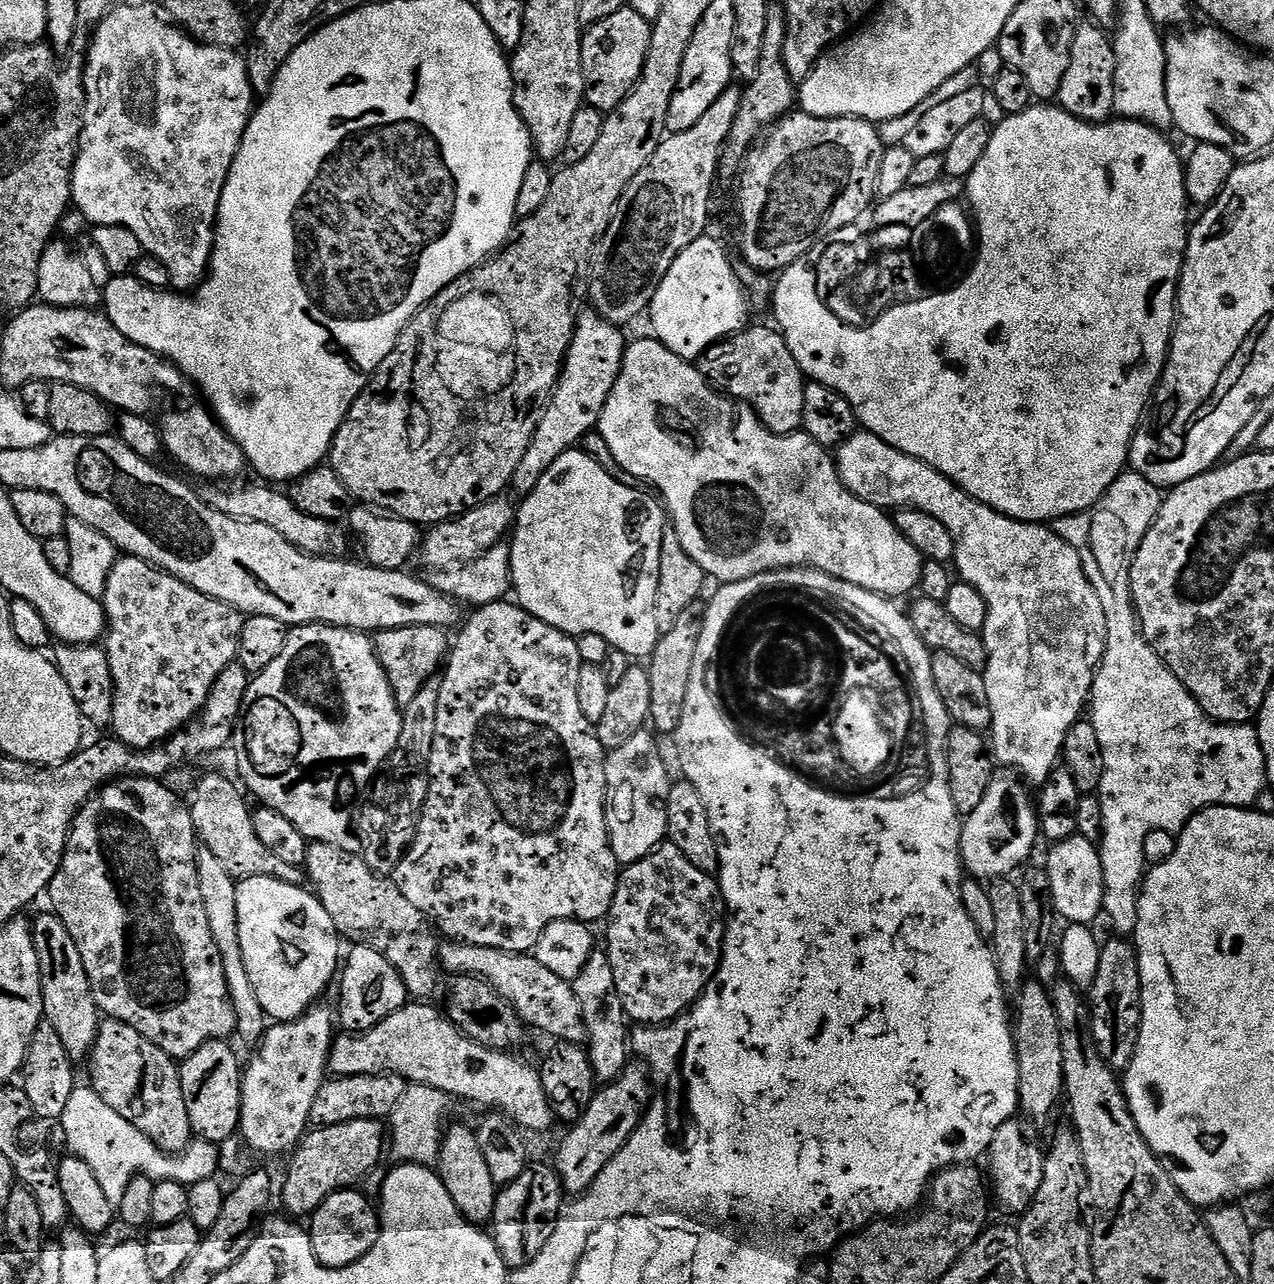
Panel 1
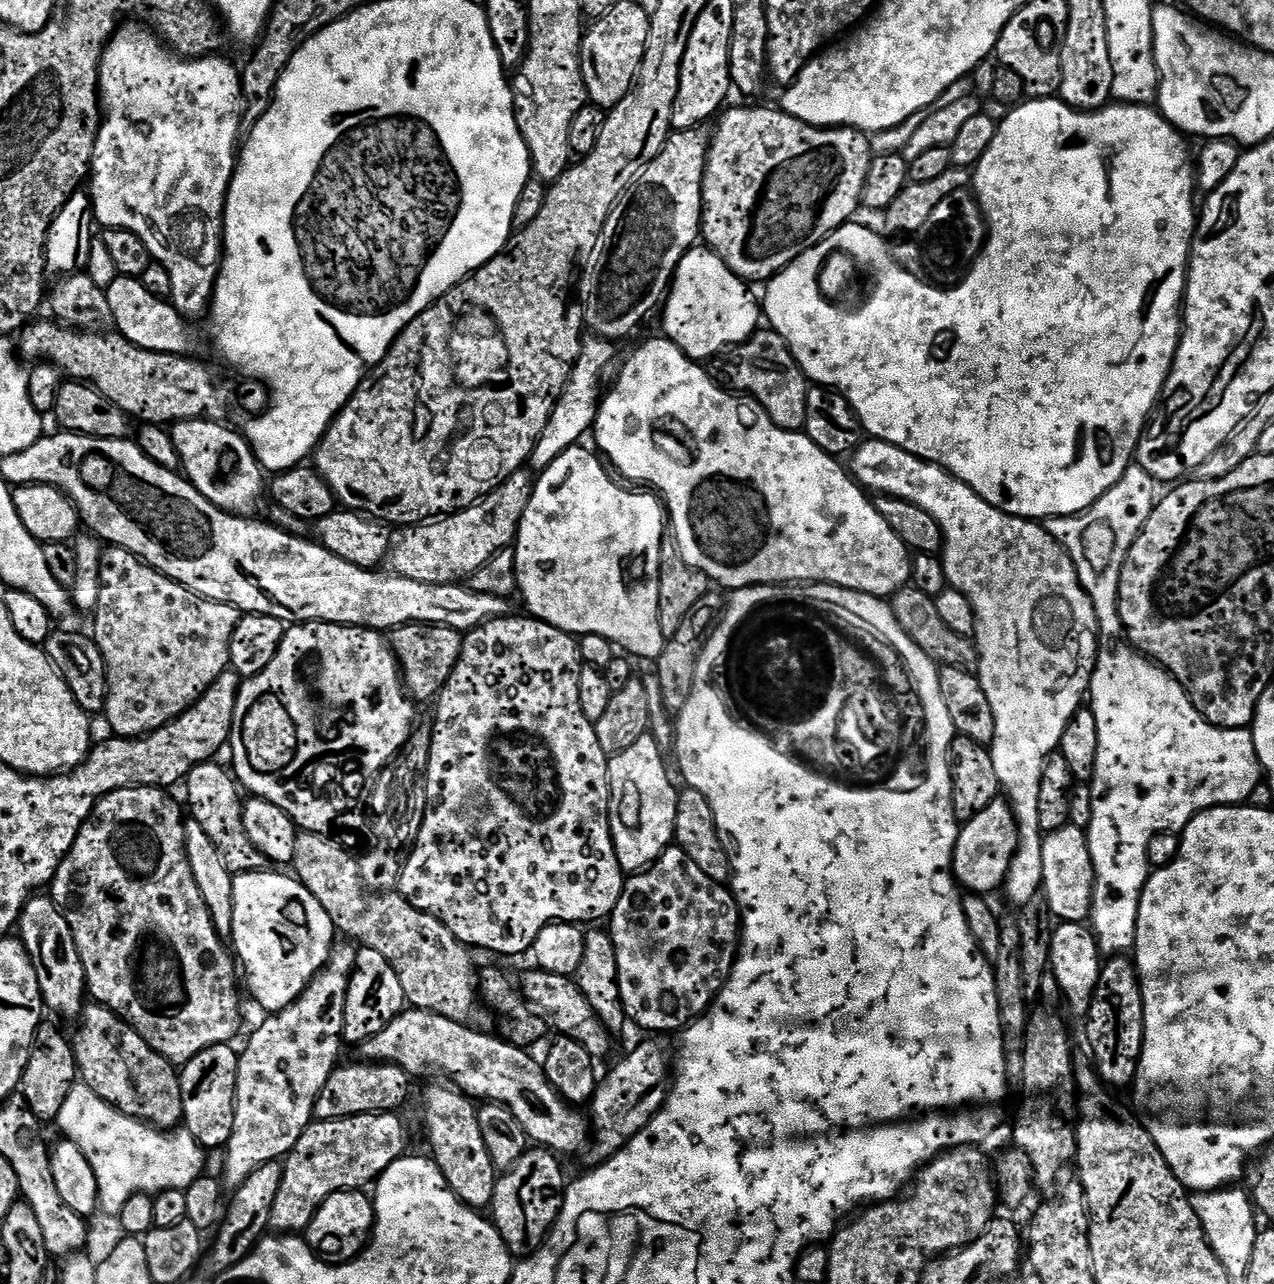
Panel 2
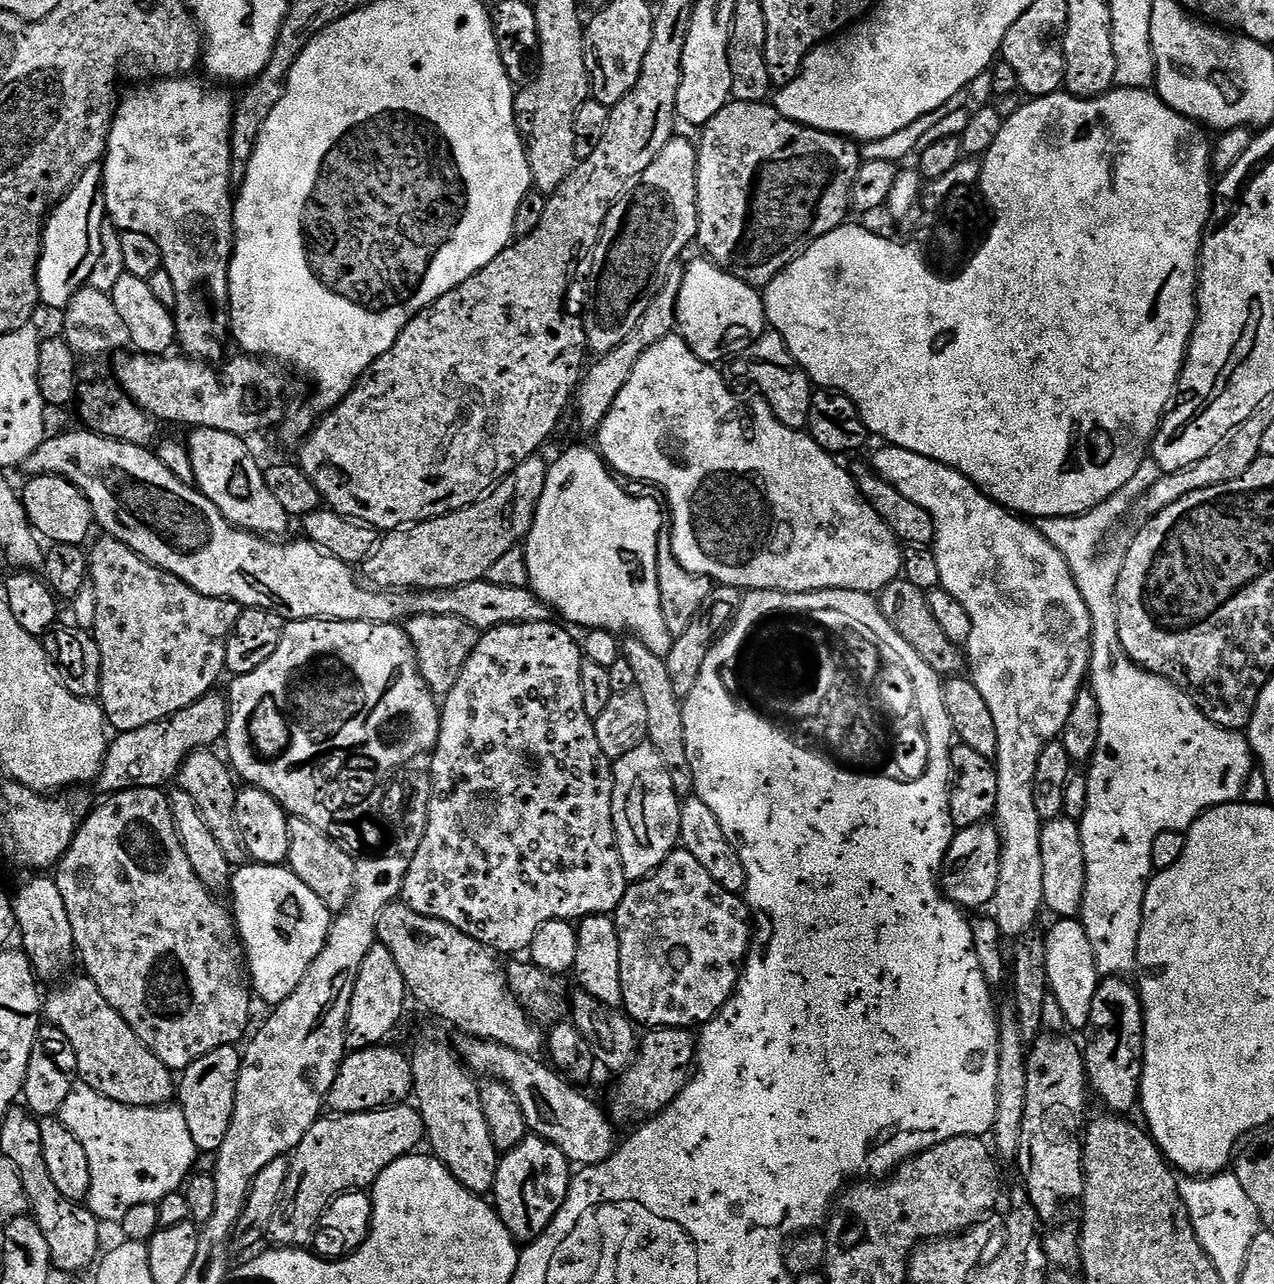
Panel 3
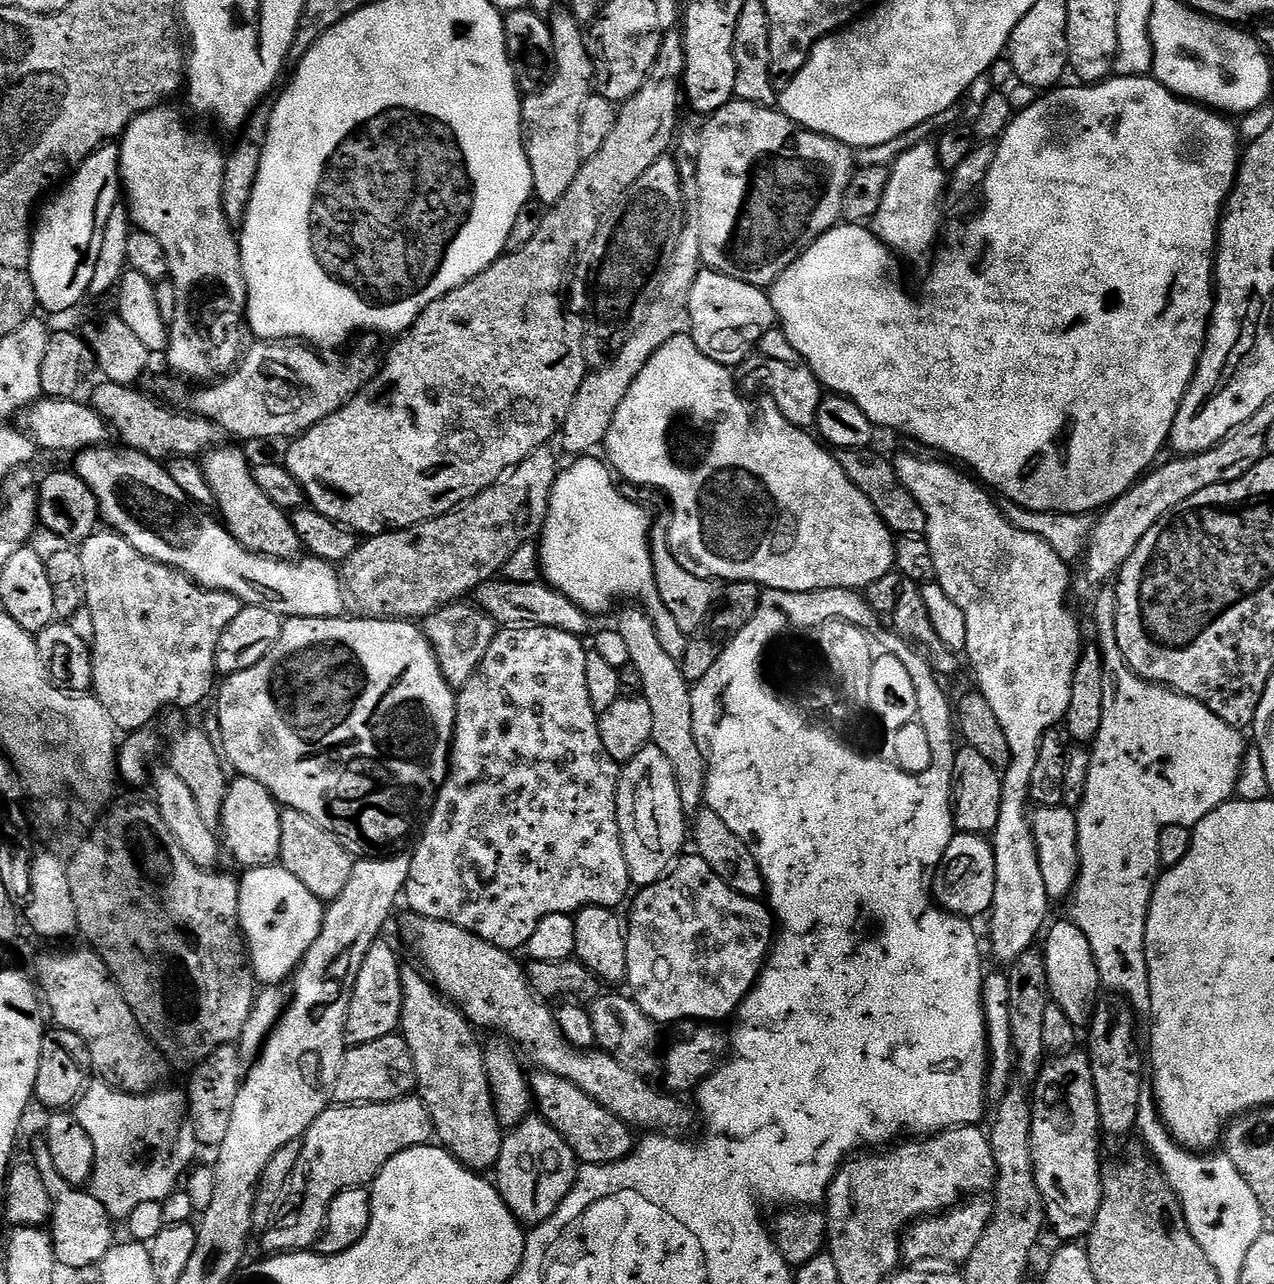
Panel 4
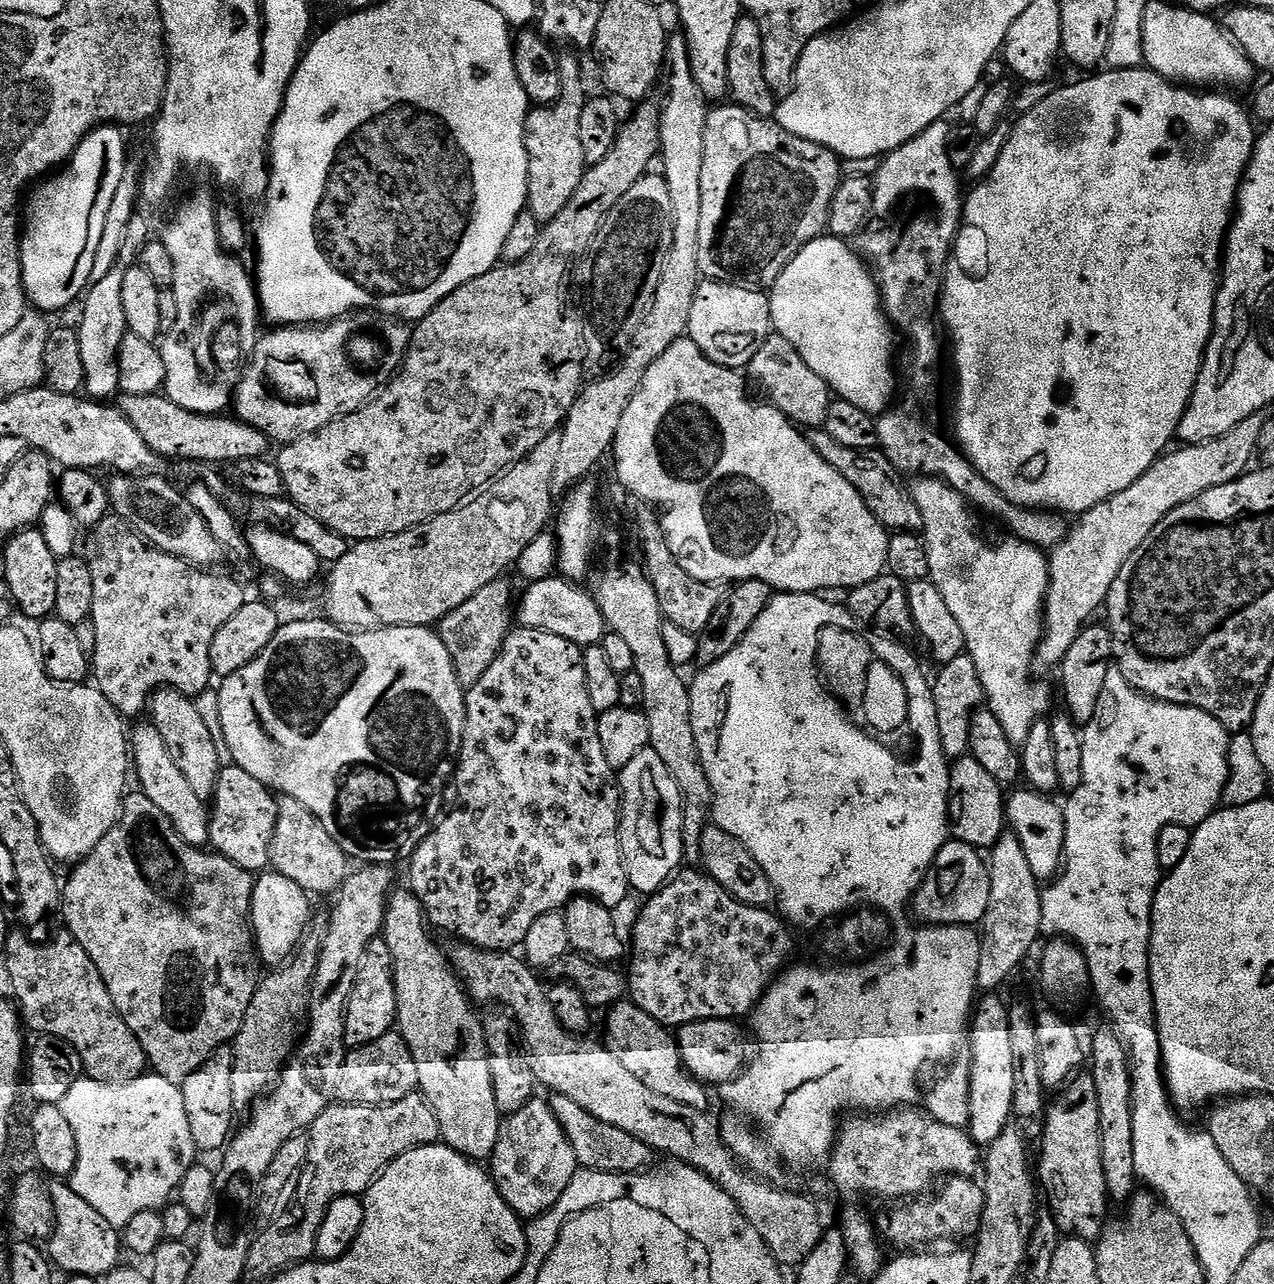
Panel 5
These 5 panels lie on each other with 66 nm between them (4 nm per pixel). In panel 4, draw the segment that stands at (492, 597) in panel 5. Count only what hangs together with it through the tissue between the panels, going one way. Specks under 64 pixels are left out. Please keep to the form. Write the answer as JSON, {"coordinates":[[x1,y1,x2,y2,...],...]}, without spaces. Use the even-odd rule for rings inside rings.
{"coordinates":[[457,602,447,610,427,617,422,624,422,631,428,637,428,643,432,645,432,655,440,664,440,673,444,675,447,684,456,690,463,688,464,683,478,670,498,631,498,626,493,620,479,611,471,612,470,609,463,608,464,606,463,603]]}

